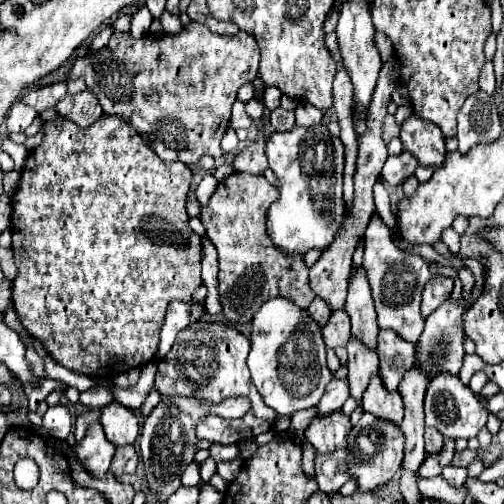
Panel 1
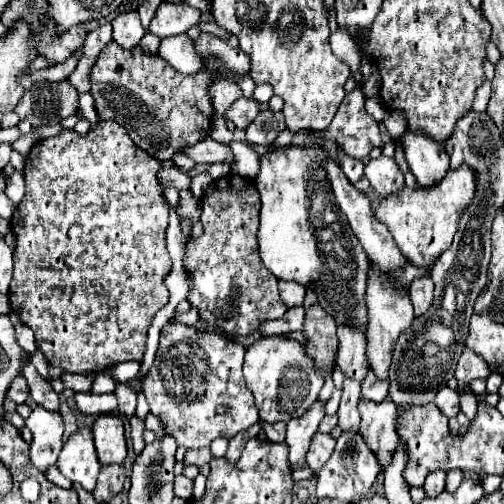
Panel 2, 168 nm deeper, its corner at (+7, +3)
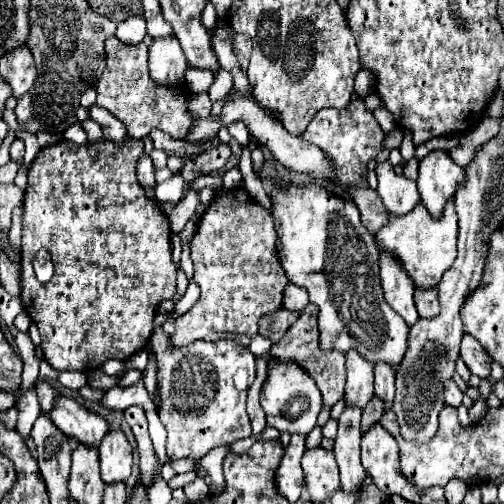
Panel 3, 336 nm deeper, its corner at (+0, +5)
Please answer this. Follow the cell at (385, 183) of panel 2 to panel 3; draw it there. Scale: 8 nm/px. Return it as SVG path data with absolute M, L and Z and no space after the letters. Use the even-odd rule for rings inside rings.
M390 160L378 162L374 170L378 176L378 194L392 214L406 214L420 202L416 182L396 174Z

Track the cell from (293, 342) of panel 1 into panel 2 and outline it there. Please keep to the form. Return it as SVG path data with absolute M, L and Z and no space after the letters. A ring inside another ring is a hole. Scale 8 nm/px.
M261 336L245 354L245 380L255 398L261 422L289 422L309 410L309 404L317 400L323 388L323 378L317 374L313 360L305 354L303 344L287 340L283 336Z

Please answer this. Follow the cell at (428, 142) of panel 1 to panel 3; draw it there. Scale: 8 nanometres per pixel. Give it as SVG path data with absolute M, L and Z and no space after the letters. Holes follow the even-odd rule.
M434 150L420 160L420 176L416 184L422 204L432 216L440 218L444 204L454 196L460 180L464 180L464 168L460 168L448 152Z

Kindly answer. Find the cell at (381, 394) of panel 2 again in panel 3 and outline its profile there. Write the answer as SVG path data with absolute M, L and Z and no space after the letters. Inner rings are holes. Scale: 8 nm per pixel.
M372 396L372 400L366 404L364 414L362 414L362 432L364 432L364 428L378 422L382 418L382 414L384 414L384 400L380 400L378 396Z

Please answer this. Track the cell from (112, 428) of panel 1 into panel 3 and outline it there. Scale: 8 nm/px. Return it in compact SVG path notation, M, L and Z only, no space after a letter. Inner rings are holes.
M110 430L100 448L100 468L102 480L110 482L126 482L132 474L132 446L128 444L122 430Z

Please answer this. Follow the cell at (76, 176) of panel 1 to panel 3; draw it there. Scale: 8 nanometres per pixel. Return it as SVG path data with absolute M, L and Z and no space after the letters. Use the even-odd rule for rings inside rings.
M126 136L122 142L112 142L112 140L100 140L100 142L88 142L88 144L74 144L70 140L60 140L56 144L50 144L38 152L34 158L30 170L28 170L28 186L26 186L26 196L24 196L24 216L22 216L22 306L26 314L32 318L32 322L38 326L40 336L42 336L42 352L44 358L50 362L50 366L58 372L62 370L80 370L80 372L92 372L100 368L106 360L118 358L126 362L130 356L140 352L142 348L148 346L148 340L154 330L154 314L156 308L162 300L172 300L176 294L176 268L172 264L172 248L170 248L170 222L168 216L160 210L156 200L146 198L144 188L140 186L136 178L136 164L138 158L144 154L144 142L132 136ZM40 248L46 248L50 252L50 258L54 262L54 276L50 282L42 284L38 282L34 270L32 270L32 260Z

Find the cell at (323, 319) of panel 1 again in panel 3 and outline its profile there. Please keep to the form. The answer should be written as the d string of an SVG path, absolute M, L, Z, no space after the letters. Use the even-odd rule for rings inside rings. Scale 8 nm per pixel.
M280 308L280 312L264 314L260 318L260 334L264 338L278 342L288 332L288 328L298 320L298 316L300 316L300 312L292 312L286 308Z

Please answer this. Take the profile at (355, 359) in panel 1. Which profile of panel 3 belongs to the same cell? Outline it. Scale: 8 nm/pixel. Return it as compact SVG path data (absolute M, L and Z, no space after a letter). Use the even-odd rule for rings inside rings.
M350 406L342 412L338 420L334 454L340 468L340 486L346 492L358 488L358 484L366 478L366 472L360 464L360 440L362 440L360 418L362 418L362 410L356 406Z

